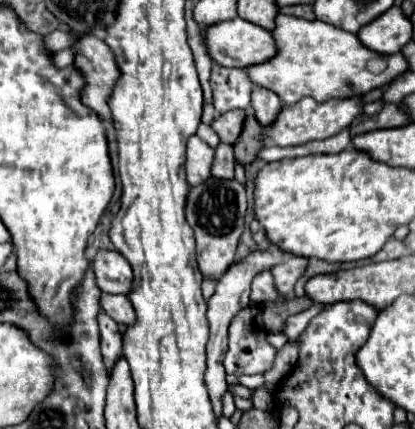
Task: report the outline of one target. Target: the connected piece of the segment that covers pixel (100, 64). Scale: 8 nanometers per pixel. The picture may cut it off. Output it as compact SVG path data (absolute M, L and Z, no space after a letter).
M78 34L78 40L70 46L74 52L74 68L84 76L86 86L82 88L82 104L90 106L100 118L112 120L108 108L108 96L120 76L114 54L104 40L94 34Z

